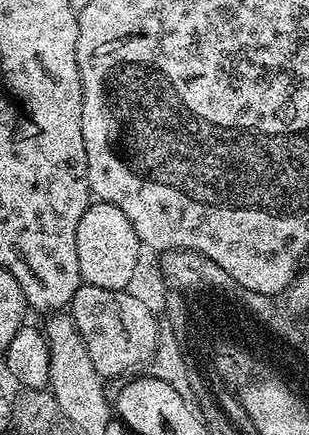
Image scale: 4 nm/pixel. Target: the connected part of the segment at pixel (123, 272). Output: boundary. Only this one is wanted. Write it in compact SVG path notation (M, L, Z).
M90 202L87 213L83 213L83 217L79 221L79 233L75 233L75 253L79 253L79 273L82 283L99 285L99 289L126 290L132 280L138 278L137 262L141 259L141 251L143 252L141 238L135 233L131 221L127 221L127 217L123 217L123 209L110 203Z

